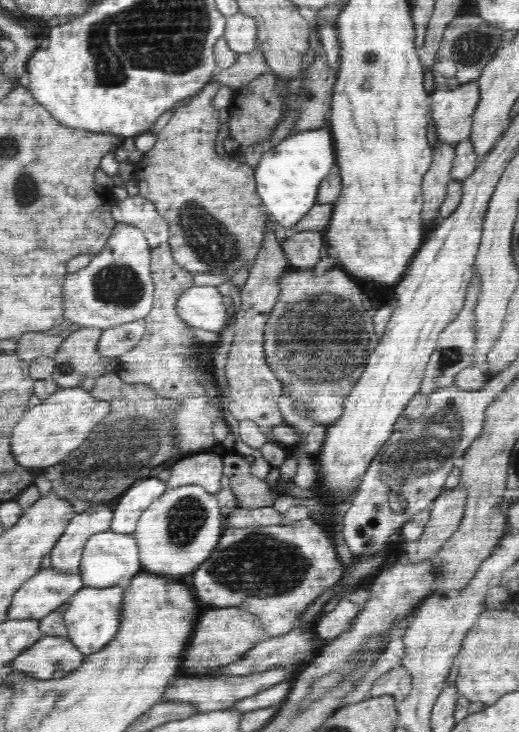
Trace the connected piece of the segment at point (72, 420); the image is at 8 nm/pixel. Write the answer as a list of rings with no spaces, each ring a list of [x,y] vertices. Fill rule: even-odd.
[[[59,388],[50,398],[28,409],[9,438],[14,460],[24,468],[42,470],[58,464],[89,437],[94,427],[110,412],[111,404],[90,396],[84,388]]]

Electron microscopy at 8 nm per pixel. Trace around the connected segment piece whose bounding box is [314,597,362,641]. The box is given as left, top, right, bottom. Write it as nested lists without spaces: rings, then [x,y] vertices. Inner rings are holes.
[[[347,597],[342,598],[336,608],[322,617],[314,626],[319,638],[324,640],[333,640],[346,630],[346,627],[352,626],[352,622],[358,618],[362,610],[361,606],[350,602]]]

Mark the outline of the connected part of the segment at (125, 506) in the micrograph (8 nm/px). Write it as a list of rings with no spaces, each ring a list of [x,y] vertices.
[[[158,478],[136,482],[113,504],[113,517],[109,530],[118,534],[133,535],[141,514],[155,498],[162,496],[167,488],[167,483]]]

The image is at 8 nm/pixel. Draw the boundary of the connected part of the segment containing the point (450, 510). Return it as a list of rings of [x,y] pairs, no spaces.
[[[459,484],[450,490],[445,489],[434,499],[430,507],[429,520],[417,541],[414,562],[430,559],[458,530],[466,508],[466,496],[466,489]]]

